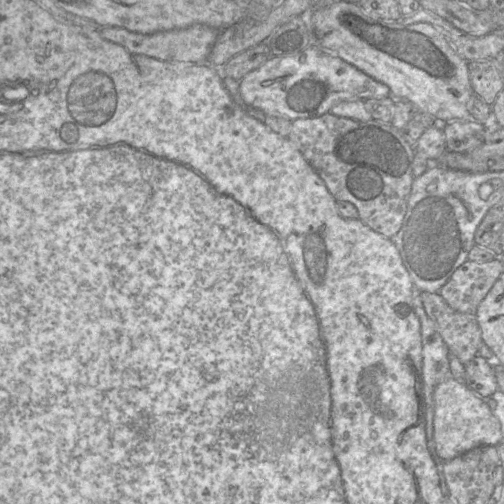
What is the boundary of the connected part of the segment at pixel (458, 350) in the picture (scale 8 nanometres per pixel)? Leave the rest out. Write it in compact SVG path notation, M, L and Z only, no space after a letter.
M420 292L420 298L452 356L466 364L478 355L483 340L475 314L454 310L439 293Z

